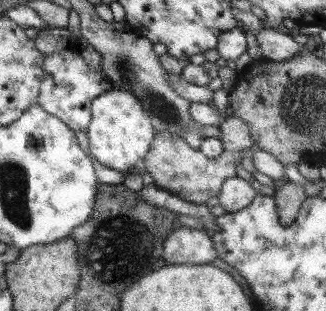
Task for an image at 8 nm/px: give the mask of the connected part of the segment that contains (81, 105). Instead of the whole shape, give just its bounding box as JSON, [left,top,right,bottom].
[38,42,113,132]

